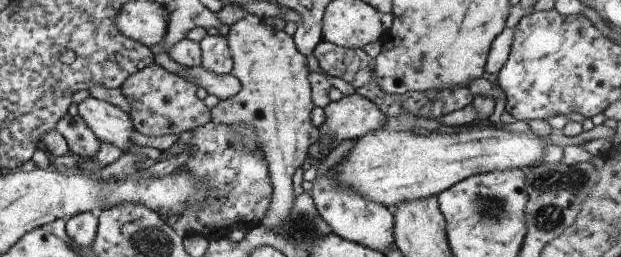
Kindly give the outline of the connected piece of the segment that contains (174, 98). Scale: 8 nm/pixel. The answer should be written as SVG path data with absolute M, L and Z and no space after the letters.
M156 63L133 73L121 85L121 89L131 105L130 117L134 127L144 135L152 137L174 134L179 136L183 131L191 131L211 120L211 109L204 100L196 96L197 85L164 69Z

